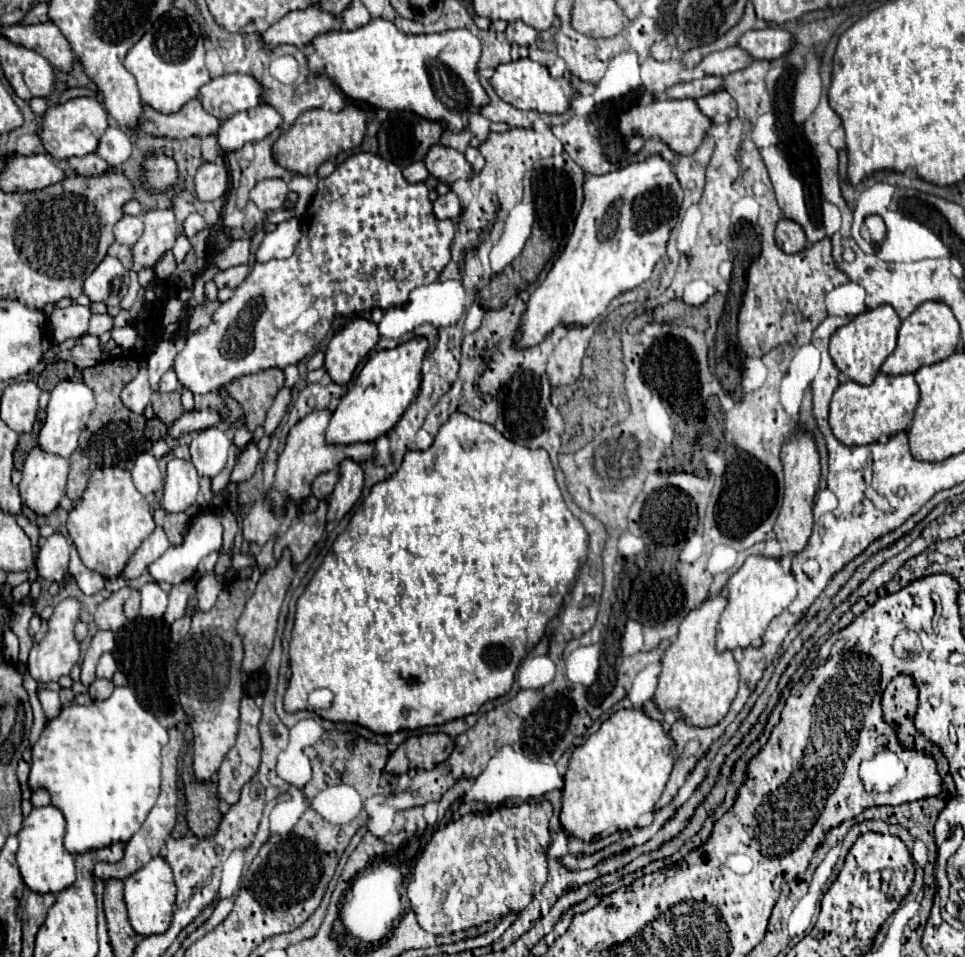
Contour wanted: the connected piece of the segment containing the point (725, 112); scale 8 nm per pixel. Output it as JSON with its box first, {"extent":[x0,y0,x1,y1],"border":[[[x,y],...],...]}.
{"extent":[696,89,736,127],"border":[[[726,89],[704,95],[696,103],[698,103],[698,109],[712,121],[714,127],[722,123],[730,123],[736,117],[736,101],[730,97]]]}

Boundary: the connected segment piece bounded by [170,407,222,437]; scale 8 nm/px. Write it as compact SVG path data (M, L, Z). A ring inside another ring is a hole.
M194 409L194 411L186 411L182 413L180 419L174 421L174 425L170 427L170 435L172 437L180 437L182 433L194 433L194 431L202 431L208 427L214 427L214 423L218 423L222 417L216 409Z

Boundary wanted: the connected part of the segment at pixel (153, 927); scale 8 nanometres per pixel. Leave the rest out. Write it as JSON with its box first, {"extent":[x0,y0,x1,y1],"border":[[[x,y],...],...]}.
{"extent":[124,857,176,935],"border":[[[154,857],[146,867],[124,879],[124,901],[128,907],[128,919],[132,929],[142,935],[160,935],[166,933],[172,921],[172,909],[174,909],[174,897],[176,897],[176,887],[174,887],[174,877],[172,871],[162,857]]]}

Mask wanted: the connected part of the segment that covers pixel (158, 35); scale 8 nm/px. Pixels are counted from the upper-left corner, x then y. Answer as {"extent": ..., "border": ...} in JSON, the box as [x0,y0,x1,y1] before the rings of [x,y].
{"extent":[124,9,210,113],"border":[[[172,9],[128,51],[124,67],[136,77],[140,97],[146,105],[152,105],[152,109],[160,113],[178,113],[188,101],[196,99],[200,95],[200,87],[210,81],[204,55],[204,37],[198,23]]]}

